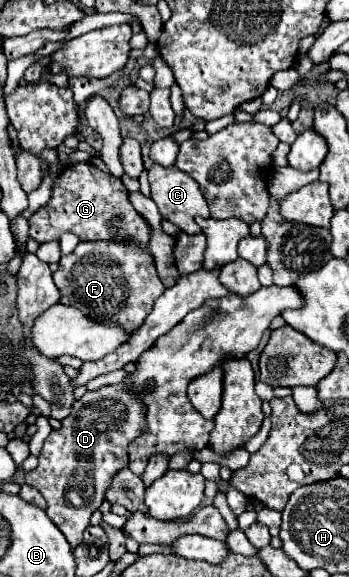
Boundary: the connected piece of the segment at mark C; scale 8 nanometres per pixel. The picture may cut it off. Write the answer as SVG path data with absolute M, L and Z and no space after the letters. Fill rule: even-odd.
M153 165L149 169L149 183L151 183L151 199L157 203L159 213L165 221L175 223L183 233L187 235L195 235L201 233L201 227L195 223L195 217L209 217L209 209L207 209L207 201L203 197L203 193L199 191L199 185L195 179L191 179L187 173L179 171L177 167L159 167Z

